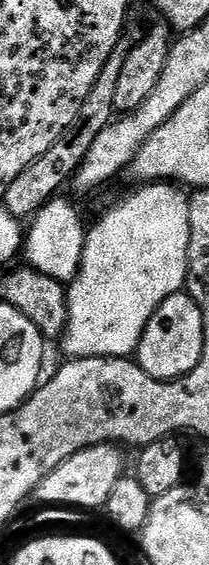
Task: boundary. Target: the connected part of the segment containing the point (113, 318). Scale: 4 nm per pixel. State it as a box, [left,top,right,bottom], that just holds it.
[62,183,190,358]

